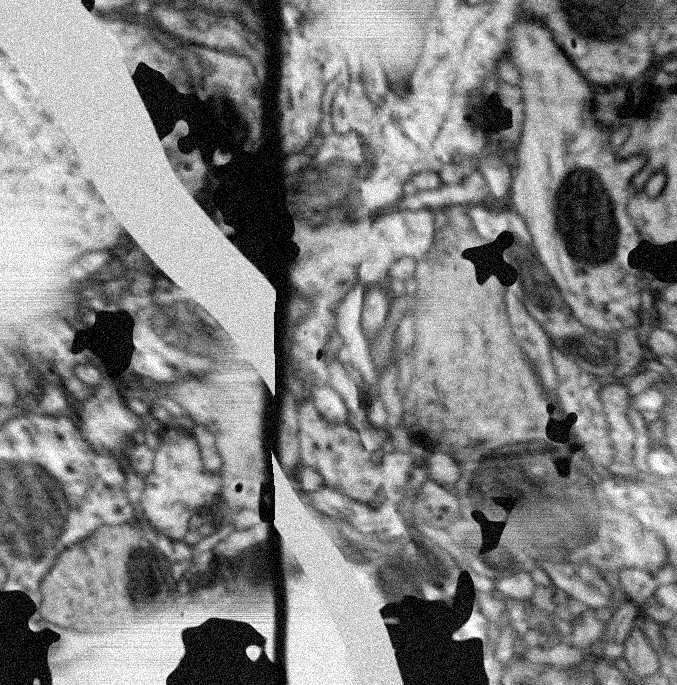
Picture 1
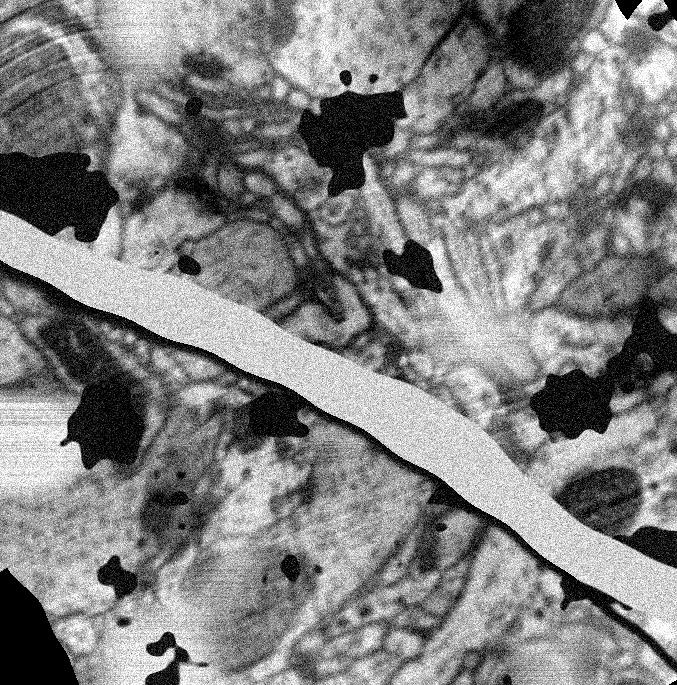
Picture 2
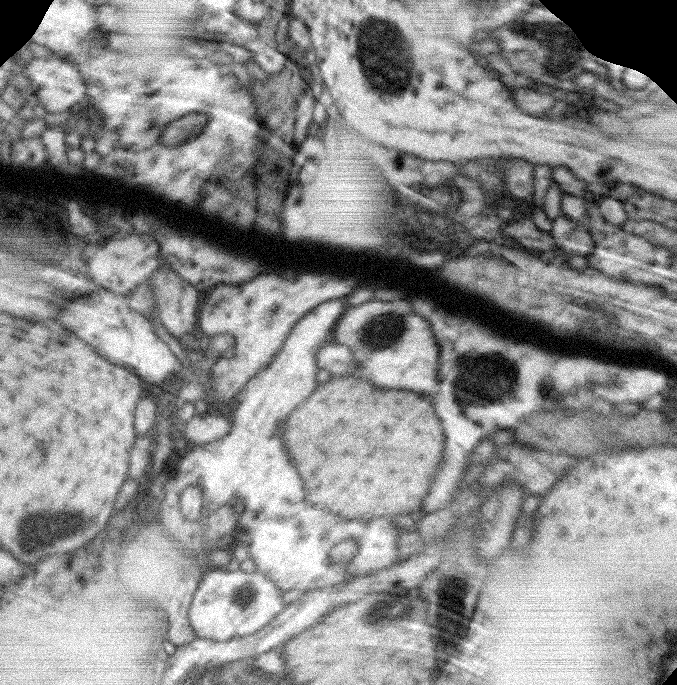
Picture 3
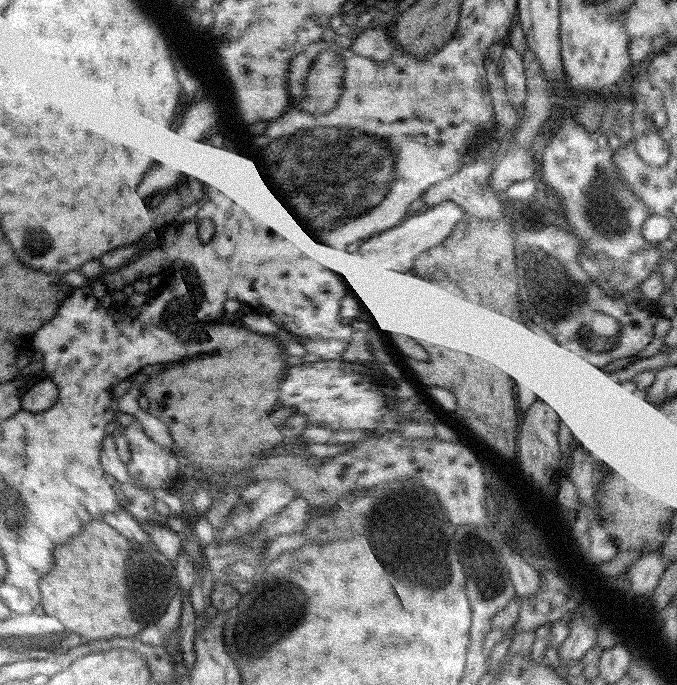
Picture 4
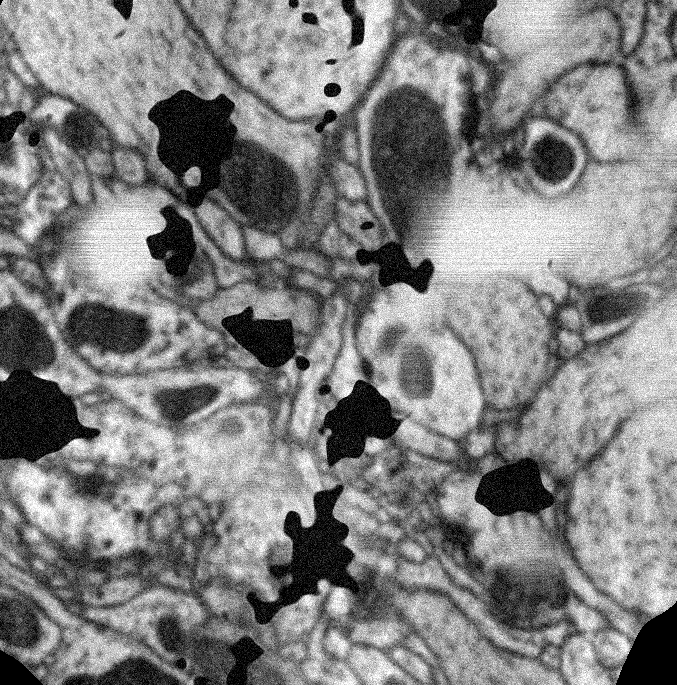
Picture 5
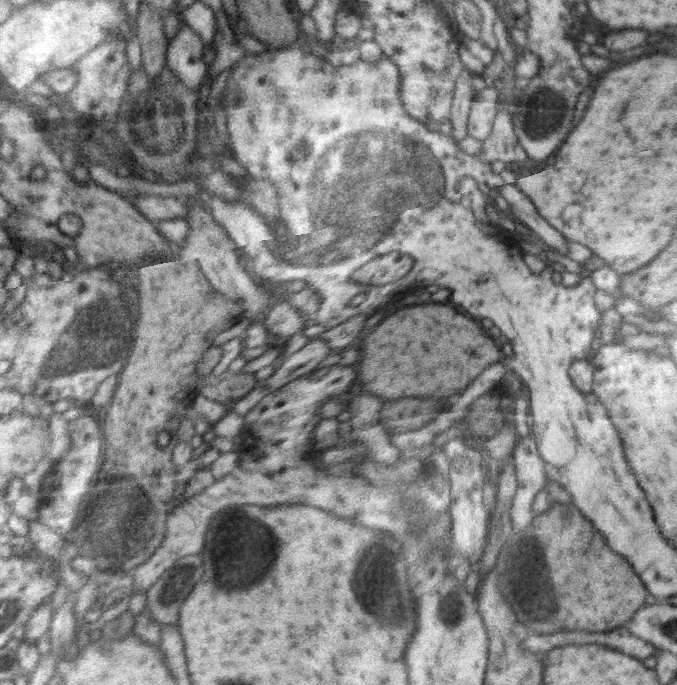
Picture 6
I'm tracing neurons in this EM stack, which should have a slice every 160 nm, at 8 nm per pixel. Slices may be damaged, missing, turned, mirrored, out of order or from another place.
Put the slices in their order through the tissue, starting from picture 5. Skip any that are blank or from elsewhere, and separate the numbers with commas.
5, 3, 2, 1, 4, 6

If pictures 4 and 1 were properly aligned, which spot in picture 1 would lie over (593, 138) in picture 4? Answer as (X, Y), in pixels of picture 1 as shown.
(583, 150)

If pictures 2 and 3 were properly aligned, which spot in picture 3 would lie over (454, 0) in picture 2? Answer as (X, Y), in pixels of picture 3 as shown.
(14, 330)

